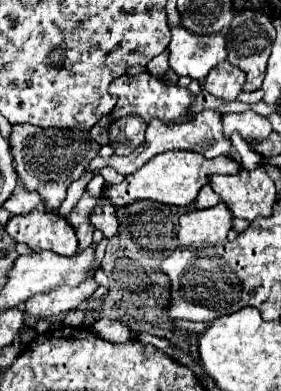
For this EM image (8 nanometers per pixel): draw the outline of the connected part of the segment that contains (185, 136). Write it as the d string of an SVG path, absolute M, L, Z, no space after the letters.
M203 111L199 113L195 119L191 119L191 123L179 123L179 125L167 125L167 123L159 123L159 119L155 119L155 123L149 123L147 133L145 133L145 143L135 149L129 157L97 157L91 161L87 171L101 171L103 167L113 167L117 169L121 175L131 175L135 173L139 167L143 167L153 155L165 153L165 151L173 151L173 149L183 149L183 151L195 151L205 155L207 159L219 157L219 155L229 155L231 151L231 141L223 135L223 127L221 127L221 113L217 111Z

